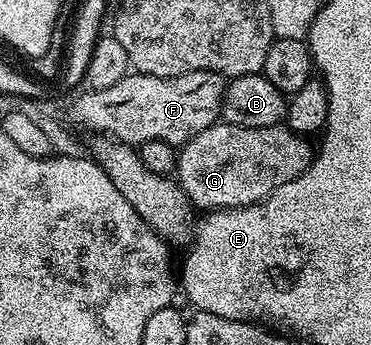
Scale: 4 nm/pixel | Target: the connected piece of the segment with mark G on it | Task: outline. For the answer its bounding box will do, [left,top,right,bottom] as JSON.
[175,123,314,210]

